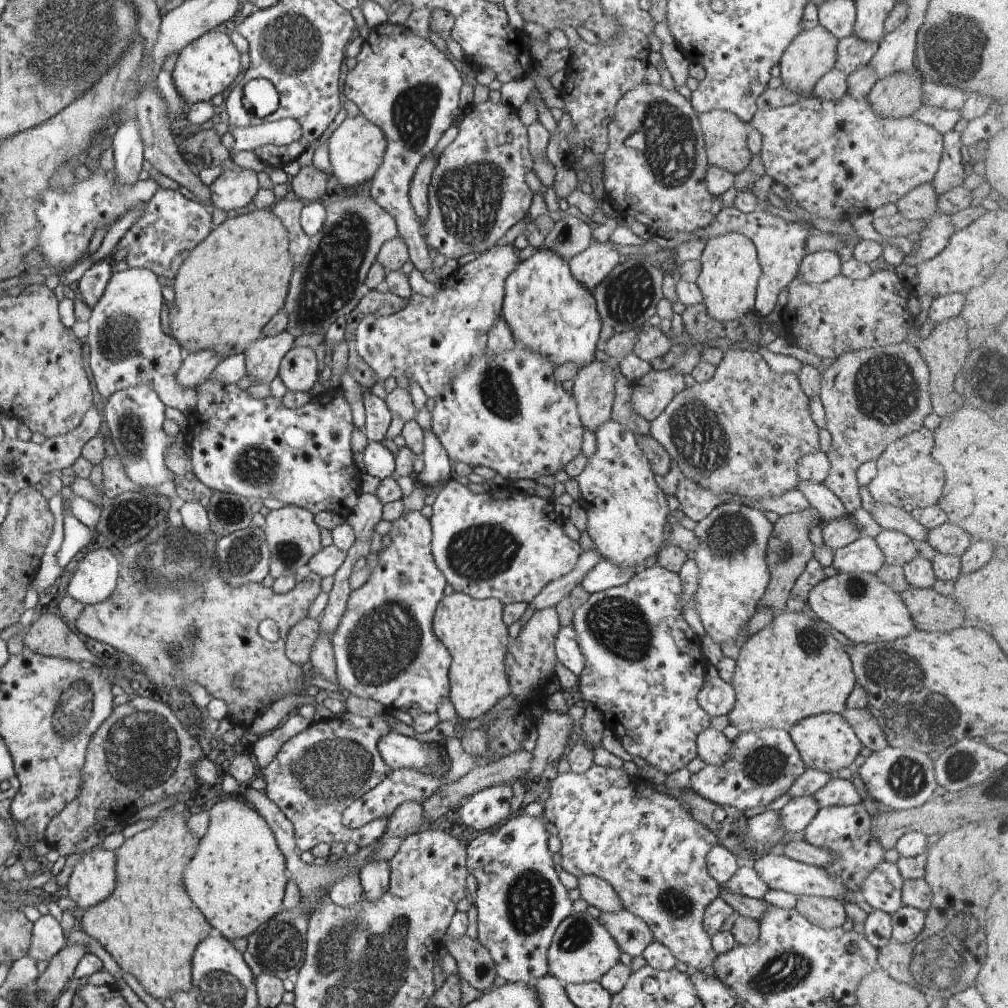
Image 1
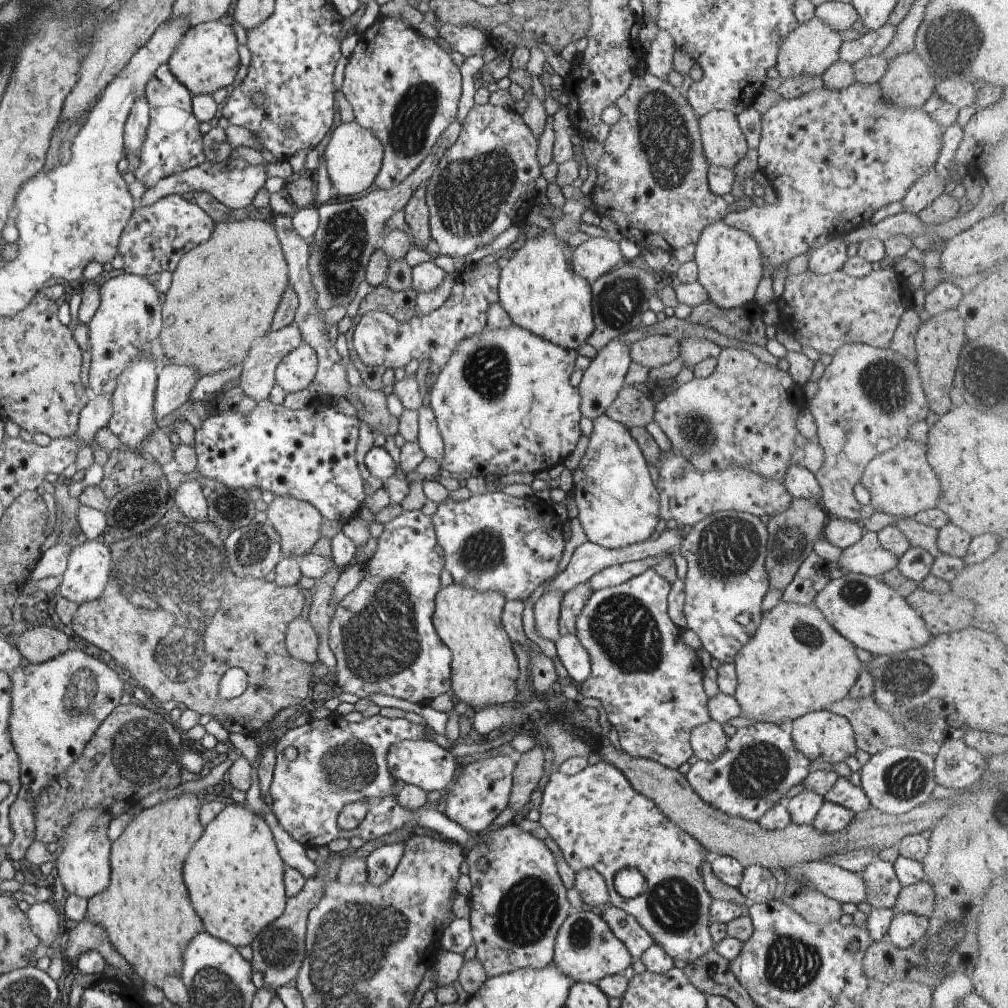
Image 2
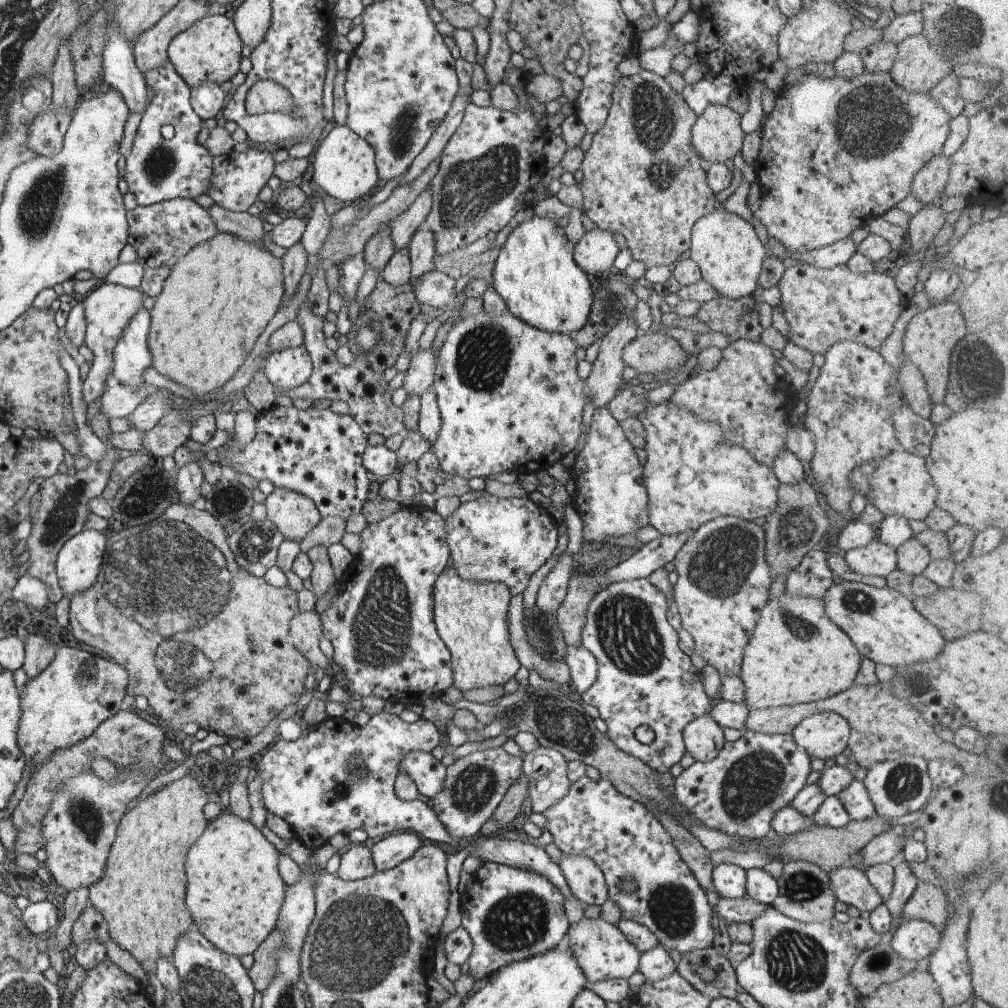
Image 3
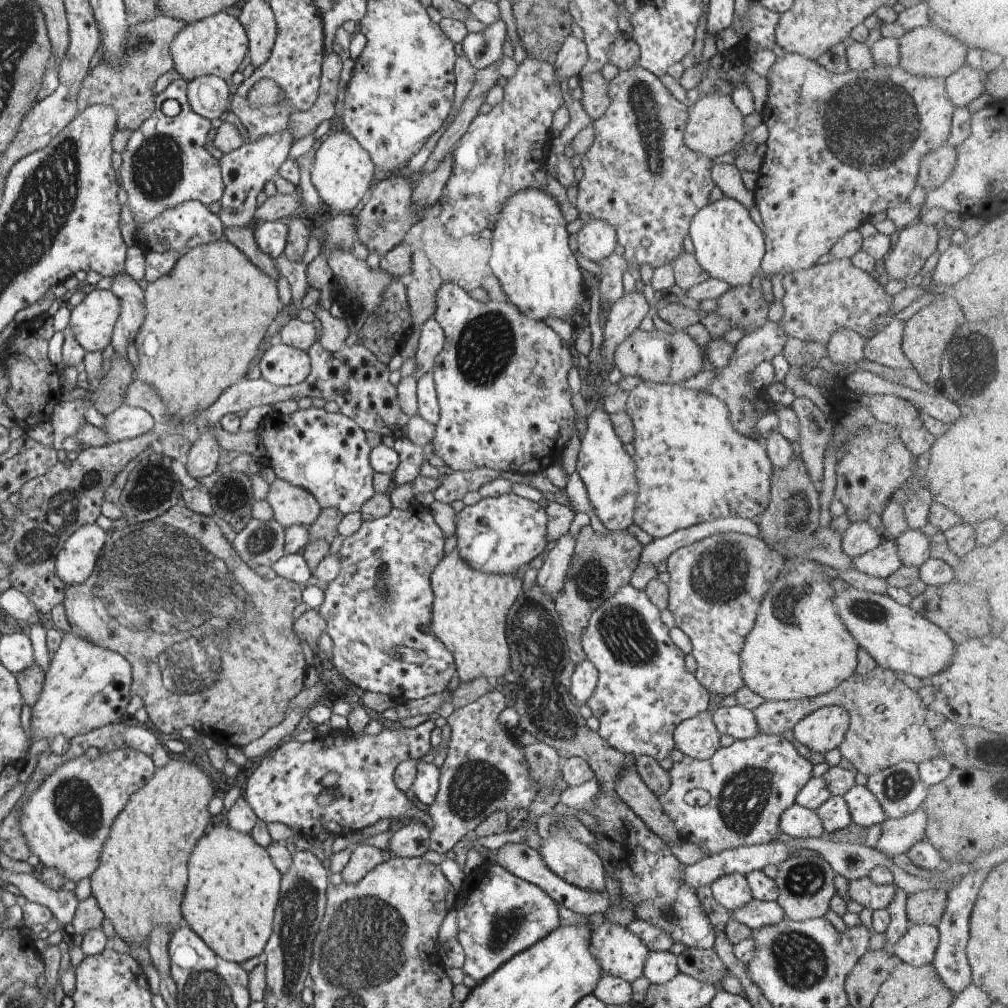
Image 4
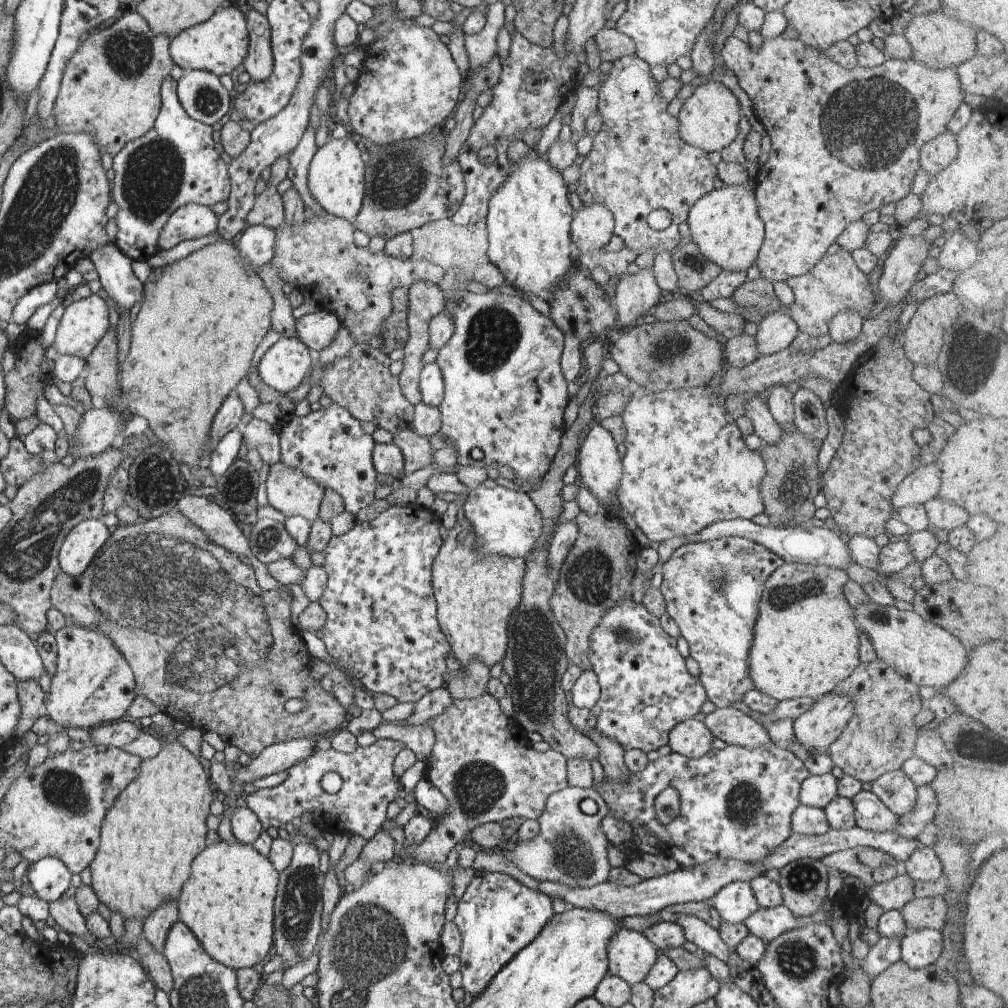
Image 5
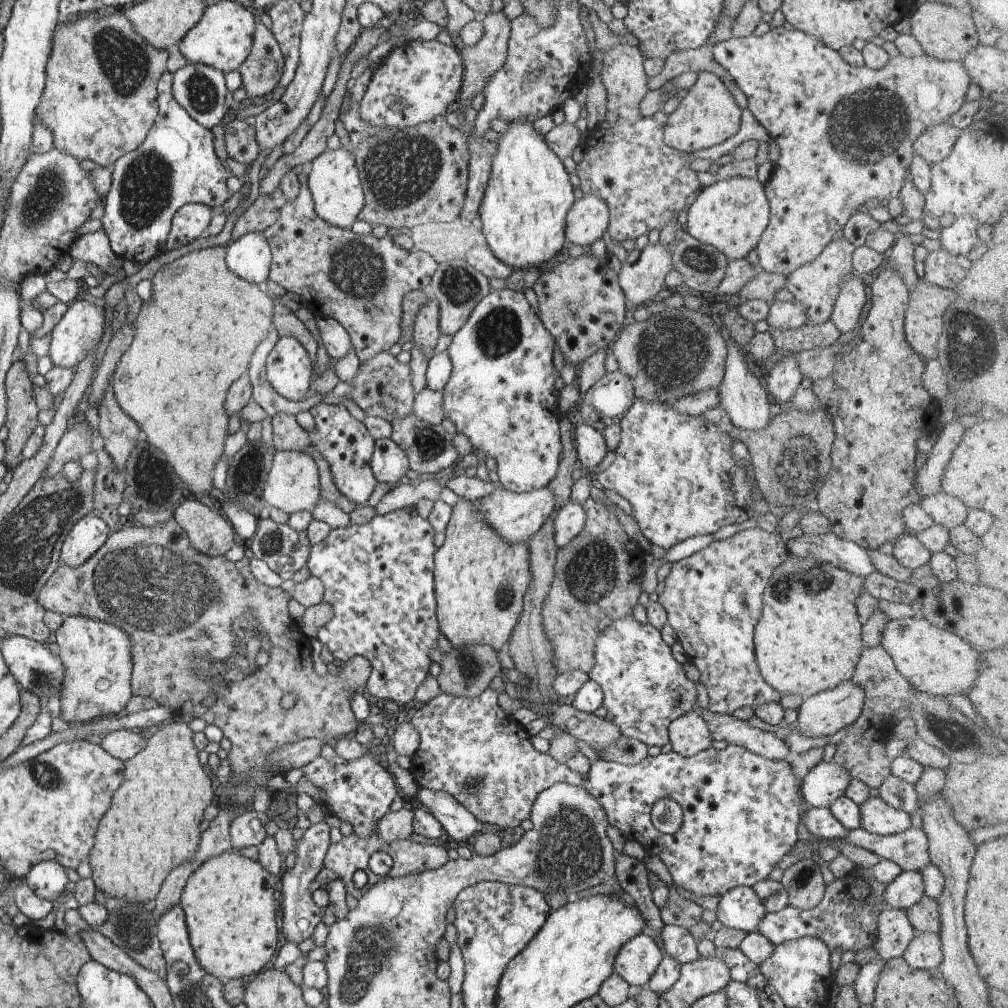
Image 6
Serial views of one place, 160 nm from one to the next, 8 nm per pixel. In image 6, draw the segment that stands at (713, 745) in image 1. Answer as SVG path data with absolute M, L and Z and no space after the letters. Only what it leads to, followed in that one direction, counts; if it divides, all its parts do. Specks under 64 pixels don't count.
M699 710L690 711L669 726L672 750L683 757L696 756L711 747L713 738Z

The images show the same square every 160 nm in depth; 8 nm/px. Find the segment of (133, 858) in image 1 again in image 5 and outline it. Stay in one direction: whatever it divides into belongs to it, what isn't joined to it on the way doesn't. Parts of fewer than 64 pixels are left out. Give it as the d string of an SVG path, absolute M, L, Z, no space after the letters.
M180 741L172 743L166 742L163 744L158 756L151 759L143 759L141 764L141 774L138 779L133 781L130 786L120 794L118 800L116 800L114 807L107 812L106 820L102 824L102 844L100 844L98 854L95 856L95 860L91 863L88 870L91 872L91 887L94 889L96 896L99 898L99 902L105 904L111 912L120 912L122 916L127 920L132 917L141 917L142 919L148 919L152 911L156 911L162 904L178 900L182 887L186 884L188 877L191 873L191 864L194 857L204 850L207 845L208 830L206 827L206 818L210 815L210 804L214 800L214 792L211 781L206 777L204 768L198 761L198 757L190 753Z

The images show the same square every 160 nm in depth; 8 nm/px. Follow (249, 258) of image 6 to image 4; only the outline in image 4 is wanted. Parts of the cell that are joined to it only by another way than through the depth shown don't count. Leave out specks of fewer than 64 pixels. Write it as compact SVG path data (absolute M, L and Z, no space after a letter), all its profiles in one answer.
M286 220L259 222L255 226L258 246L272 258L278 258L283 254L288 235L289 226Z

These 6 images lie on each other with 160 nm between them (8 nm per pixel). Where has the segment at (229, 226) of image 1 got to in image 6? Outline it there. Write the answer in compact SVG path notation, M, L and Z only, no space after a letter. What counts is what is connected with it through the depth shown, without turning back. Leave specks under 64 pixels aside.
M226 245L206 247L186 253L177 258L172 263L162 266L153 276L153 289L151 298L142 303L141 311L135 320L135 334L132 344L121 356L121 361L117 364L112 376L112 385L115 390L115 397L124 412L128 413L142 430L142 438L154 445L166 455L166 460L170 462L176 474L190 486L194 494L202 492L206 494L212 488L212 476L214 464L219 460L224 452L226 440L226 430L228 430L229 416L225 409L225 400L229 388L249 369L249 364L256 350L256 347L264 341L270 326L273 326L274 305L271 296L266 293L263 286L255 282L247 281L235 272L230 270L226 264L225 256L227 253Z

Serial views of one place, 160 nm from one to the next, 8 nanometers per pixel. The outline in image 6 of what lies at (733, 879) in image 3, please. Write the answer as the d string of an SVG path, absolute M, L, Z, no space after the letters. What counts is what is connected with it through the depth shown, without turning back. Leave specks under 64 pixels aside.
M736 886L724 893L717 906L717 920L724 927L756 933L766 909L756 891L749 886Z

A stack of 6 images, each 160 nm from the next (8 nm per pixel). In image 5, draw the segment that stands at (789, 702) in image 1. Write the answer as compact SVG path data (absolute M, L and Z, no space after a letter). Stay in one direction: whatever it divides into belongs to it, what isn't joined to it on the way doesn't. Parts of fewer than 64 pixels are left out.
M785 562L772 572L762 593L759 615L747 656L754 689L777 701L800 697L816 700L832 693L837 684L846 680L856 670L861 663L859 648L862 632L842 593L842 587L848 579L844 569L828 565Z

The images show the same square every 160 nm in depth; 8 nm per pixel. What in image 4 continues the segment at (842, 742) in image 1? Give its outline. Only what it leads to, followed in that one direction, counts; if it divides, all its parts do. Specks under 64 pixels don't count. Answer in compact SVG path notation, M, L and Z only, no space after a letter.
M832 705L805 716L794 726L793 733L796 740L812 753L826 753L838 748L844 740L849 722L849 712L838 705Z

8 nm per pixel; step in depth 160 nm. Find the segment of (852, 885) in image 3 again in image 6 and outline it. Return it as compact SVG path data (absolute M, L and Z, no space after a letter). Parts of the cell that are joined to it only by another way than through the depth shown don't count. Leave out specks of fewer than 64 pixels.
M902 871L885 886L883 900L888 908L907 910L925 895L925 884L918 871Z

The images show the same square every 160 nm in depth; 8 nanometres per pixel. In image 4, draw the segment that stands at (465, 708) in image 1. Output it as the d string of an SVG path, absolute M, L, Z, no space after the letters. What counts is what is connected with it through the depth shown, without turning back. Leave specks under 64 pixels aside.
M454 548L432 571L431 585L435 594L431 629L452 653L461 682L484 677L494 683L512 671L506 617L523 592L522 577L477 571L466 564Z

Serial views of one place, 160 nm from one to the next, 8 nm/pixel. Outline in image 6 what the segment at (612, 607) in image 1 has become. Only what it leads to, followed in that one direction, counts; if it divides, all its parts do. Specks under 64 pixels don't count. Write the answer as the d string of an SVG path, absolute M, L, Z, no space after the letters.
M628 615L625 617L620 617L618 620L612 621L612 624L609 624L600 636L595 640L594 648L594 666L589 672L589 678L594 682L597 682L603 690L603 706L606 707L607 715L606 719L612 721L612 724L615 724L620 730L621 734L629 739L636 739L640 742L643 742L647 747L649 746L664 746L669 742L669 726L676 720L680 718L683 714L689 713L690 711L698 710L697 707L697 691L695 690L696 683L689 680L686 676L683 664L676 661L672 655L671 646L666 644L662 640L660 631L653 627L650 623L640 623L638 620L634 619L633 615Z

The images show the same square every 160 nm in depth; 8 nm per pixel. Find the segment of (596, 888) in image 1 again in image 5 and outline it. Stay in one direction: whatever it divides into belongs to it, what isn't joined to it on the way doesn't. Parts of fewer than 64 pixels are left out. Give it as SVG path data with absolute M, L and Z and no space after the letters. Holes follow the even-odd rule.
M566 787L551 794L542 814L537 818L540 832L531 841L518 842L514 850L507 852L512 861L524 874L537 881L552 881L569 887L593 887L604 883L610 874L607 861L606 836L600 829L600 821L609 814L606 801L592 787ZM592 798L598 805L598 812L587 815L580 809L580 802Z

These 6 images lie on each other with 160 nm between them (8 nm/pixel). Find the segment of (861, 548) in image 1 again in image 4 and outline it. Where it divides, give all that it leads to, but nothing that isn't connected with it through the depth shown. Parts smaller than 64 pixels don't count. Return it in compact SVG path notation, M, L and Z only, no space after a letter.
M894 539L882 540L876 548L854 557L852 560L854 568L860 572L885 580L903 564L898 556L897 542Z

